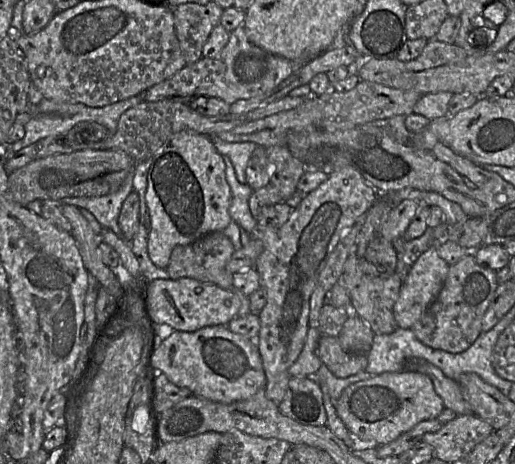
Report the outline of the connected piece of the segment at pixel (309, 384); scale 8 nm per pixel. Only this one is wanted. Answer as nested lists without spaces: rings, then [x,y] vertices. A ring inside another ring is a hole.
[[[291,376],[278,408],[283,415],[305,425],[327,424],[320,385],[310,377]]]

